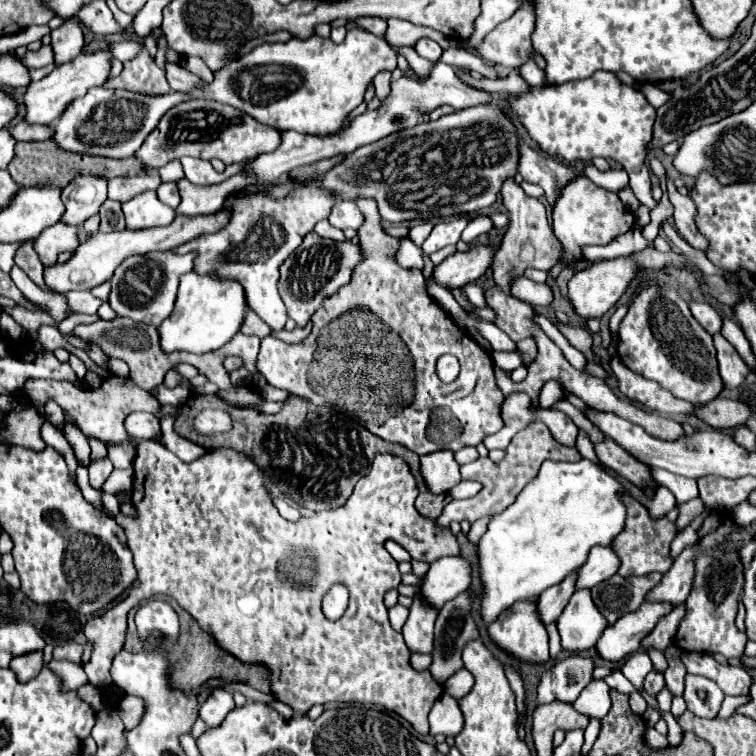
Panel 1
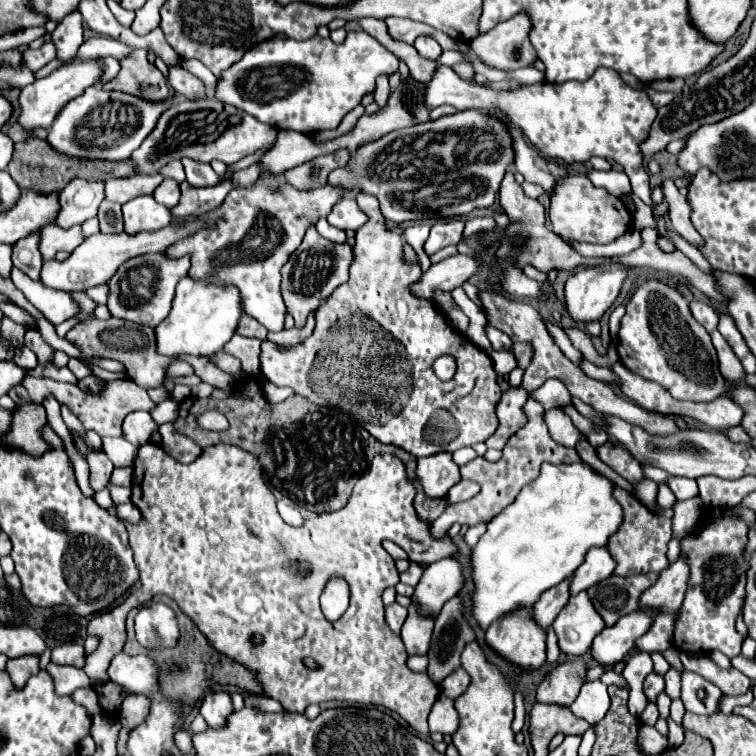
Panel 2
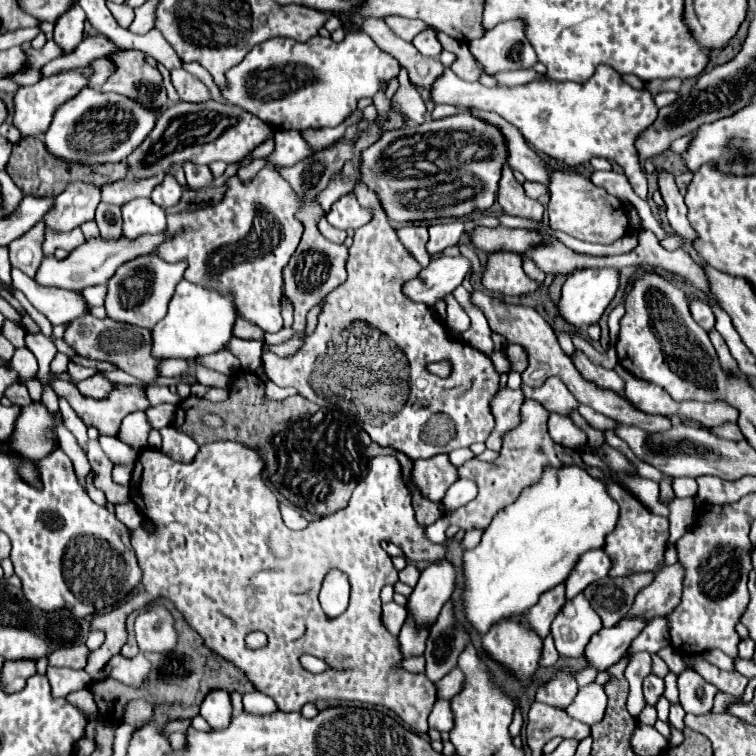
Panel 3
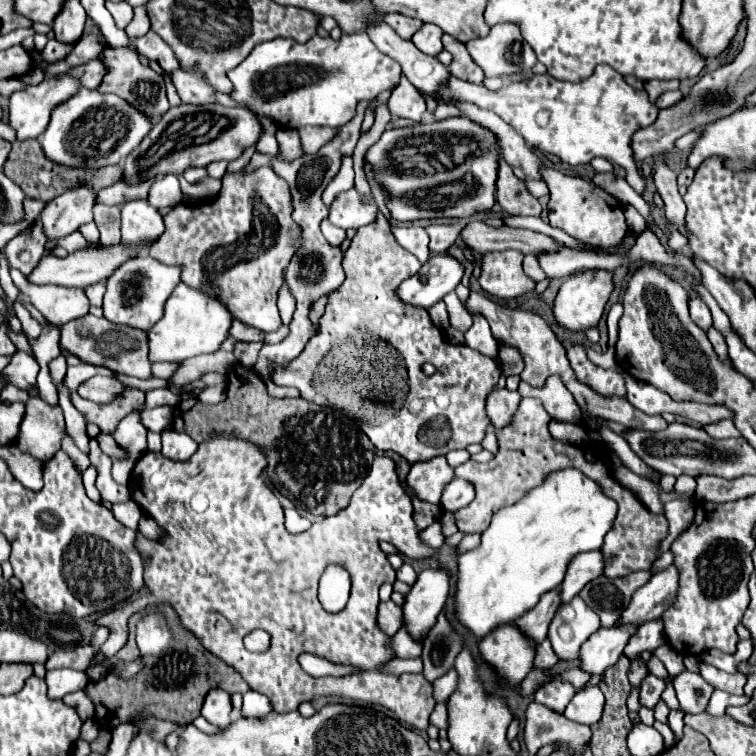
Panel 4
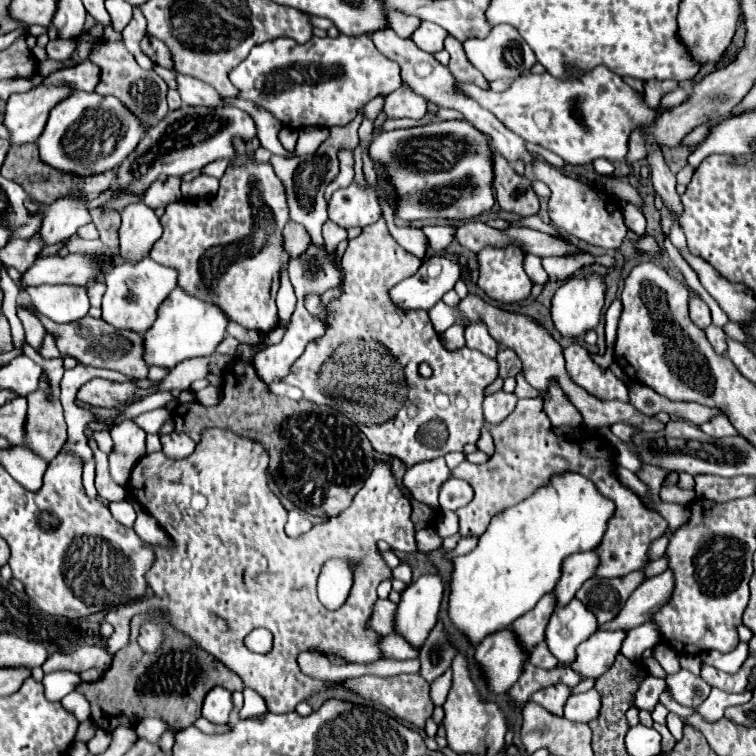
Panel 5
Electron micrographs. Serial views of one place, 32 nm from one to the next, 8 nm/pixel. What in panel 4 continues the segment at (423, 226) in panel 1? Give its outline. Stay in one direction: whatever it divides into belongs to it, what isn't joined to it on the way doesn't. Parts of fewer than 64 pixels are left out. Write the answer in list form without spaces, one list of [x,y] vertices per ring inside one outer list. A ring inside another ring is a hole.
[[[392,226],[392,234],[394,238],[408,250],[412,252],[414,256],[418,256],[422,260],[422,264],[430,258],[430,252],[428,252],[428,234],[424,232],[424,228],[420,226]]]

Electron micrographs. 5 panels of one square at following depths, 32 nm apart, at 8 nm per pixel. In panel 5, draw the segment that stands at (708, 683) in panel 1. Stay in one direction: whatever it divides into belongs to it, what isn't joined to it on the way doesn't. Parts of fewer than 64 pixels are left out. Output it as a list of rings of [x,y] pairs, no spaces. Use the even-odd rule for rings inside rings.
[[[688,670],[668,674],[664,680],[670,696],[682,706],[698,706],[710,692],[710,686],[700,676],[694,676]]]

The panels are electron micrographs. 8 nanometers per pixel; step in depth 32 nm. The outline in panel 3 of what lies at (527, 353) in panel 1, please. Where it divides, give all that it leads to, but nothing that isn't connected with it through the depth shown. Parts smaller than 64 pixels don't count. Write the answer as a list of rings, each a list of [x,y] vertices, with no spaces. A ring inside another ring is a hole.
[[[510,344],[502,350],[508,360],[512,360],[510,372],[524,372],[526,370],[526,352],[518,344]]]

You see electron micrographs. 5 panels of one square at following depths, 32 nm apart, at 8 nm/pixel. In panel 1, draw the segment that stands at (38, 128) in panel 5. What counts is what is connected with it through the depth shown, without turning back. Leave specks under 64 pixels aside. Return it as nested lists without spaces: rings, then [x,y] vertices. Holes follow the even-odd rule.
[[[104,52],[80,54],[80,56],[76,56],[76,60],[62,64],[60,68],[54,68],[46,78],[28,84],[24,98],[22,98],[22,104],[26,106],[24,122],[50,126],[56,118],[60,118],[60,112],[64,112],[64,108],[74,98],[84,96],[84,92],[92,86],[102,86],[108,78],[108,72],[110,72],[110,54],[104,54]]]

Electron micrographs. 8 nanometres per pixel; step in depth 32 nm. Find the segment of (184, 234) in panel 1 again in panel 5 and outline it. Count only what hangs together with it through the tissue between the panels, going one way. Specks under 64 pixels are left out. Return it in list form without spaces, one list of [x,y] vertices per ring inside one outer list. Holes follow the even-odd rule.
[[[68,254],[66,258],[48,256],[38,258],[20,278],[20,290],[40,284],[78,284],[86,286],[98,274],[98,264],[84,260],[84,256]]]

